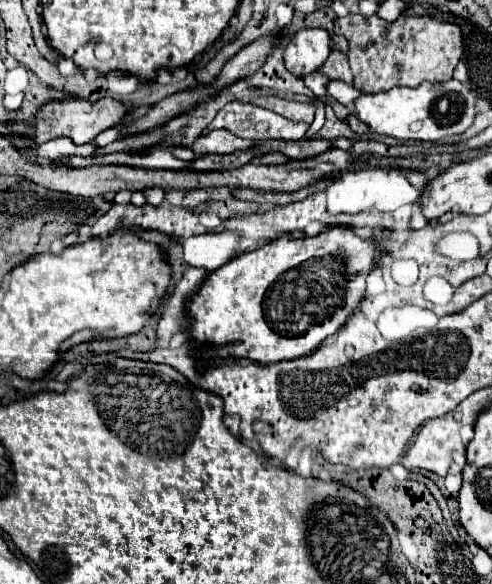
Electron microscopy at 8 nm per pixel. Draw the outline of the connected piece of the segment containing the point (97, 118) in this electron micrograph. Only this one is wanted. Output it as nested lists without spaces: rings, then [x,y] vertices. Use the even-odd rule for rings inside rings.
[[[79,97],[51,101],[51,103],[41,105],[35,113],[33,141],[45,143],[45,141],[55,139],[55,137],[69,137],[75,145],[83,145],[83,143],[89,143],[97,133],[101,133],[109,127],[115,127],[123,119],[125,113],[127,113],[127,107],[115,99],[101,99],[97,103],[89,103],[89,101],[79,99]]]

